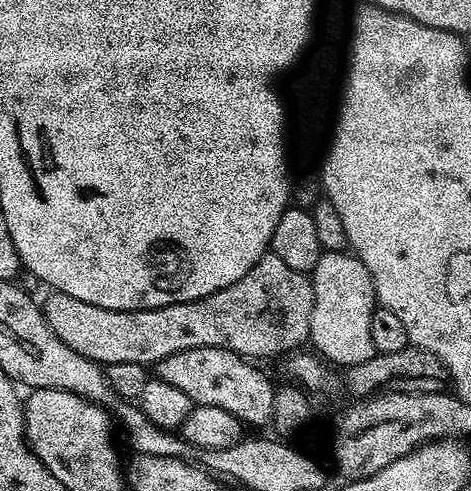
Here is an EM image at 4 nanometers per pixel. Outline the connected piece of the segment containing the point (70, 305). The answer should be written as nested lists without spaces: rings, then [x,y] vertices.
[[[267,252],[243,280],[235,280],[235,284],[199,300],[146,310],[112,310],[75,300],[75,296],[49,292],[45,302],[43,298],[43,309],[51,332],[67,348],[75,348],[79,356],[87,356],[102,367],[139,364],[149,368],[175,352],[204,346],[227,348],[243,358],[258,360],[288,356],[309,342],[313,283],[309,274],[295,272],[279,256]]]

